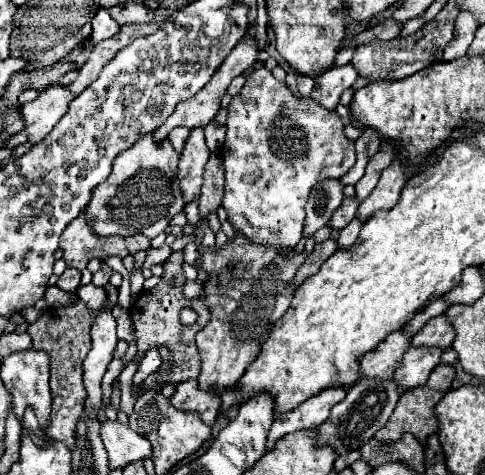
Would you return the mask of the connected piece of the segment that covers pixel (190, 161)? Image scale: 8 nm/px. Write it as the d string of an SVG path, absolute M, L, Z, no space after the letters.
M196 127L190 131L190 137L180 155L180 187L184 187L184 201L192 201L200 195L200 187L204 183L204 167L210 159L210 149L206 145L204 127Z

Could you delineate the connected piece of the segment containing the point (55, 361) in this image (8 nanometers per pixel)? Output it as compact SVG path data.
M76 299L72 305L64 307L54 307L42 313L34 323L28 325L28 333L32 337L34 349L42 349L50 355L50 389L52 389L52 415L50 415L50 425L48 433L56 439L62 441L68 449L74 447L74 429L76 429L76 419L80 419L80 411L86 399L86 389L82 381L82 361L86 359L90 351L90 327L102 311L110 311L108 299L106 303L98 309L92 311L84 305L84 301Z

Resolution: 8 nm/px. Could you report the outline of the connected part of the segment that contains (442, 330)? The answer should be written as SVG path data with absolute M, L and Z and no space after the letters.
M446 315L432 317L414 337L412 345L428 345L428 347L442 347L448 349L454 341L454 327Z

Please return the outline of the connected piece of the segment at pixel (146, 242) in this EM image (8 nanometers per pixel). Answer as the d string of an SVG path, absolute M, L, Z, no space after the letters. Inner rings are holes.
M132 235L126 239L126 247L130 251L130 255L134 255L136 251L142 251L142 249L148 249L150 247L150 239L144 237L144 235Z

